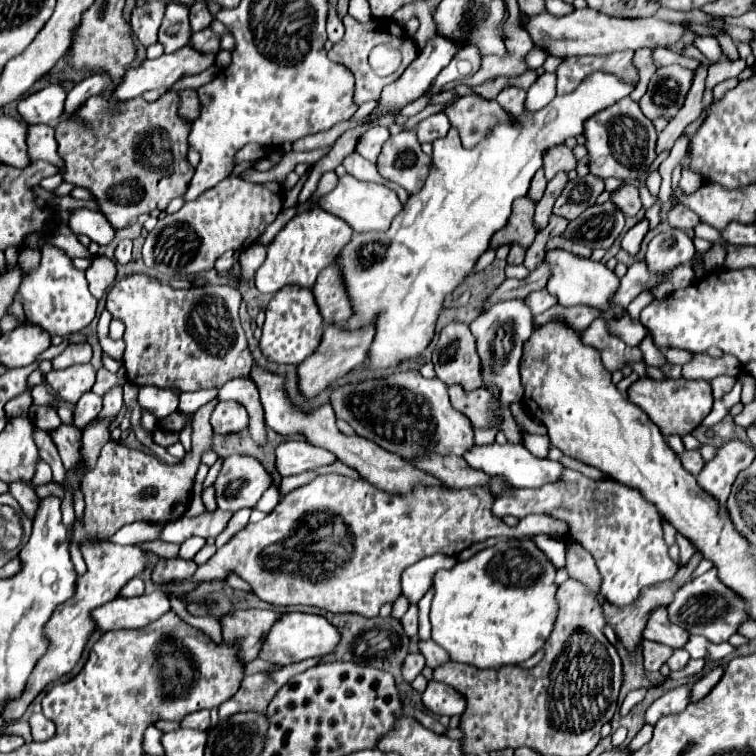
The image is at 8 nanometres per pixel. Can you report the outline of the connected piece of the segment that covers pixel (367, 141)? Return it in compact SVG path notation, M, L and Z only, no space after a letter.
M383 125L371 127L365 135L363 135L363 145L357 145L357 153L363 155L365 159L369 159L371 163L377 163L377 157L381 153L383 143L389 139L389 129Z

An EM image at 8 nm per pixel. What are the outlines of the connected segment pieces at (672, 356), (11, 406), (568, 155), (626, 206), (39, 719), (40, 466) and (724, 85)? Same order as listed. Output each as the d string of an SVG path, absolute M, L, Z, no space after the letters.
M663 349L661 353L667 357L669 363L677 363L677 365L685 365L693 359L693 353L685 349Z
M23 393L23 395L17 395L11 401L7 401L5 413L7 413L9 419L13 419L13 417L29 417L29 405L31 405L31 395Z
M555 145L543 153L543 169L545 169L547 181L553 179L555 173L559 171L575 169L575 165L577 165L577 159L573 157L571 149L565 145Z
M623 185L611 193L611 203L625 215L635 215L641 209L641 199L635 185Z
M33 713L31 719L31 735L33 735L33 741L47 741L55 735L55 725L53 721L49 721L45 715L41 713Z
M41 459L41 461L37 461L37 467L35 467L35 481L37 481L37 485L39 483L49 483L51 481L51 467Z
M730 78L728 80L725 80L719 84L717 84L714 88L713 88L713 98L715 99L721 99L721 97L723 97L723 95L729 90L729 89L733 89L733 87L736 87L738 84L738 78Z

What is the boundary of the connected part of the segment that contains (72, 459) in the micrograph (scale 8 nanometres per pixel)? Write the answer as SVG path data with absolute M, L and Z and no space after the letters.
M59 425L51 431L51 437L59 449L61 461L65 469L71 469L79 461L79 449L81 449L81 431L73 425Z

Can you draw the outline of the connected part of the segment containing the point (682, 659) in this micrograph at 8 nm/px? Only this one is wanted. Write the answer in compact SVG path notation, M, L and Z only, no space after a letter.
M677 649L677 651L669 657L667 665L669 665L671 671L679 671L679 669L683 669L683 667L687 665L687 661L689 661L689 653L683 651L683 649Z

